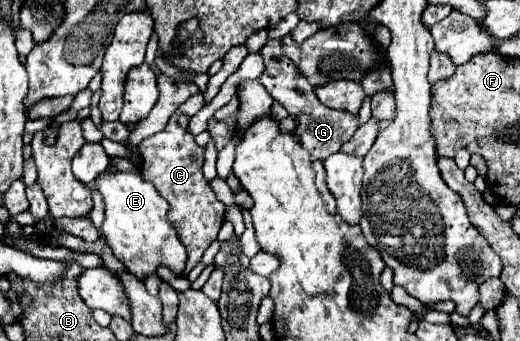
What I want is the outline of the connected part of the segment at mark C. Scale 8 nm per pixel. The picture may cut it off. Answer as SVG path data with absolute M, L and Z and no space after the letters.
M175 111L163 133L145 137L137 147L141 155L141 177L145 181L151 181L159 191L159 195L167 199L169 203L167 219L173 223L181 243L187 249L187 263L183 275L189 275L189 271L199 263L205 249L217 239L217 233L225 221L225 205L211 191L201 171L205 149L195 143L193 135L187 131L187 123L189 117L181 111Z

